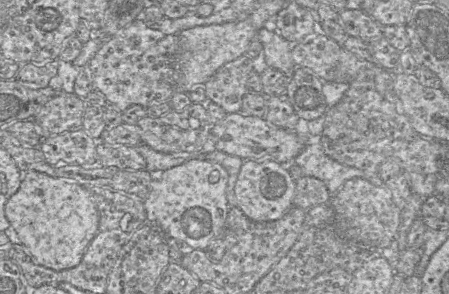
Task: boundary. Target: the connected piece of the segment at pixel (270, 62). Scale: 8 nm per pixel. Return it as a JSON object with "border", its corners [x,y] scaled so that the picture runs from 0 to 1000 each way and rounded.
{"border":[[[581,95],[570,129],[586,153],[590,211],[597,228],[628,245],[641,269],[655,252],[657,218],[650,204],[650,146],[637,139],[617,109]]]}

